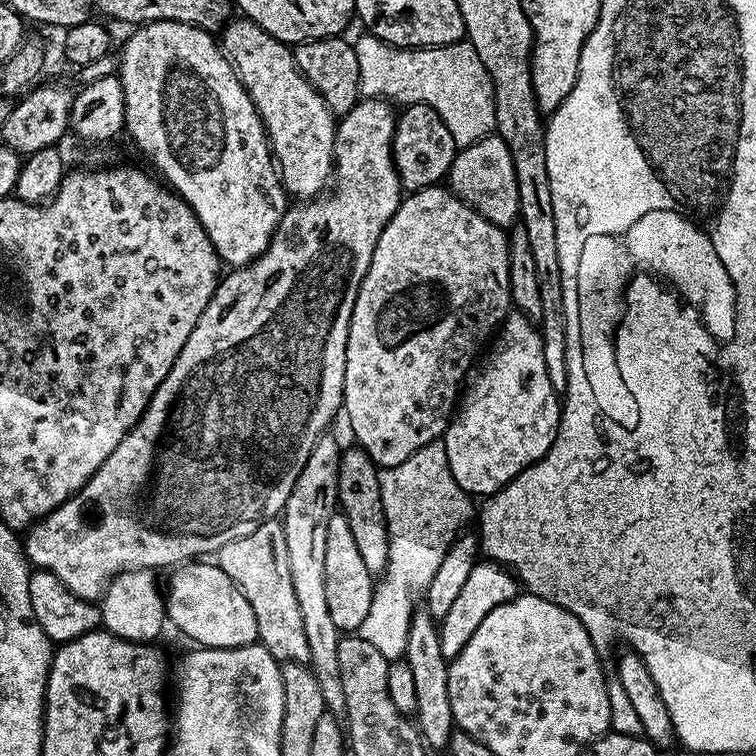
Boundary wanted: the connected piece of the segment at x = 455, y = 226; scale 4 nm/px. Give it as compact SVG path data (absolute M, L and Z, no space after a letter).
M433 186L420 188L417 192L408 192L401 199L394 218L386 222L378 238L378 246L374 246L374 258L370 258L370 270L366 270L366 278L362 278L362 286L354 302L354 314L350 318L350 334L346 338L346 374L342 412L343 415L348 415L348 424L352 427L353 438L356 439L353 441L376 463L377 469L398 466L398 462L406 462L406 458L410 458L414 450L422 450L422 446L443 437L454 415L462 385L470 369L477 363L478 357L485 351L486 345L493 339L494 333L503 324L511 308L508 232L491 224L485 216L474 211L466 201L460 199L447 187Z

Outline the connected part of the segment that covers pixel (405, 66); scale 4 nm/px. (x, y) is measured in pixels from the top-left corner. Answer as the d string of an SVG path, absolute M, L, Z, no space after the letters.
M364 34L354 44L358 54L358 78L360 94L364 98L383 98L400 106L409 104L425 104L434 110L446 122L446 130L454 137L457 149L470 146L484 136L495 133L494 98L490 94L488 71L482 66L482 58L478 58L478 50L467 42L445 44L443 48L396 48L393 44L382 42L378 37Z

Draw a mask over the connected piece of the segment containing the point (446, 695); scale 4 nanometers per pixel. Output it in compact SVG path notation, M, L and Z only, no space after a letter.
M417 607L412 614L410 630L406 638L406 650L402 657L410 666L418 693L418 706L414 713L414 723L420 729L427 747L447 749L452 740L454 721L450 710L450 682L448 681L449 661L442 654L438 621L428 613L427 607Z

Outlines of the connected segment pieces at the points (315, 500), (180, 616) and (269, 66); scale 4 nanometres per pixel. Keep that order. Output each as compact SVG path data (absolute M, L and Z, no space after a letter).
M332 434L321 436L314 446L310 458L306 458L306 466L302 466L302 474L298 474L298 482L294 482L294 490L290 490L290 498L284 503L282 513L286 554L290 558L290 578L294 582L294 594L298 597L298 608L302 610L306 642L310 642L310 666L316 673L318 686L322 686L325 709L337 718L343 717L347 713L347 708L346 694L342 694L342 678L338 674L338 641L340 641L342 633L334 622L332 608L326 606L326 526L330 526L332 513L338 508L336 495L338 494L341 451L341 445L336 445Z
M188 562L171 573L172 589L166 592L166 616L180 632L185 632L197 645L205 648L237 648L257 643L258 622L250 602L242 594L240 587L231 580L215 562Z
M233 19L226 24L222 32L222 47L243 80L248 93L252 95L256 113L268 134L268 147L272 149L272 158L279 171L285 193L289 197L296 196L292 198L315 198L325 191L334 172L332 155L336 141L337 117L326 106L322 94L318 94L316 87L300 72L293 49L278 38L267 34L252 20L239 19Z

